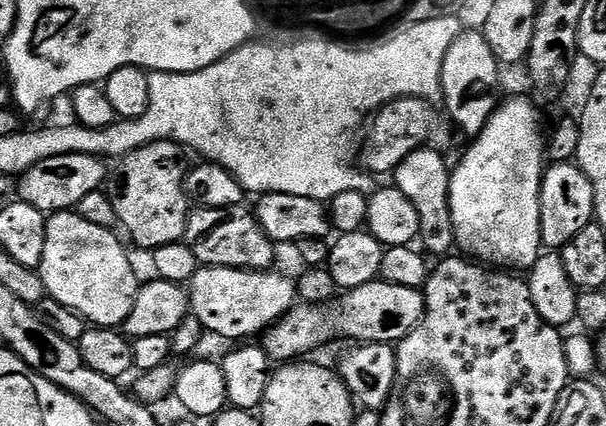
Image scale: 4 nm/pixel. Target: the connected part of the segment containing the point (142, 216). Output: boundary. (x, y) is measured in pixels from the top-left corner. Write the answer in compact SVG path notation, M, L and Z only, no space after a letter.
M153 143L151 147L141 147L121 156L117 160L118 168L115 171L113 168L112 171L112 182L109 184L108 194L118 218L117 226L126 230L130 234L131 241L136 246L143 247L146 253L153 252L156 247L177 243L186 234L188 200L184 186L183 168L178 168L178 163L174 160L178 154L180 154L179 148L173 143Z

